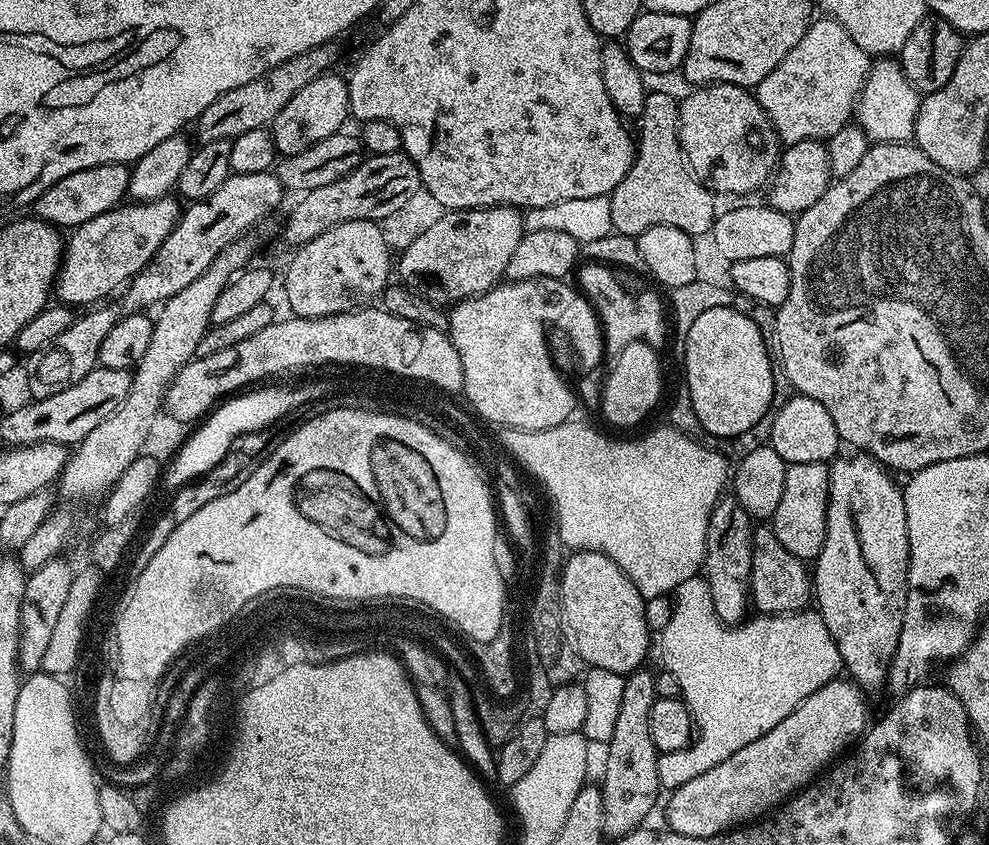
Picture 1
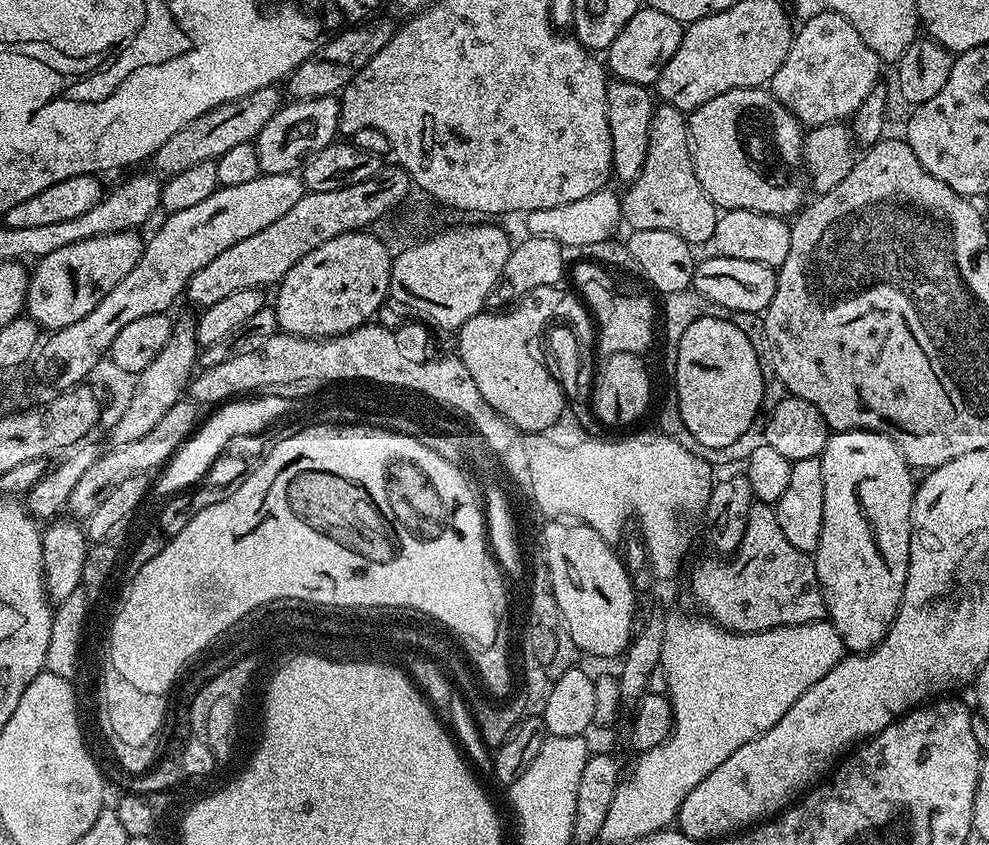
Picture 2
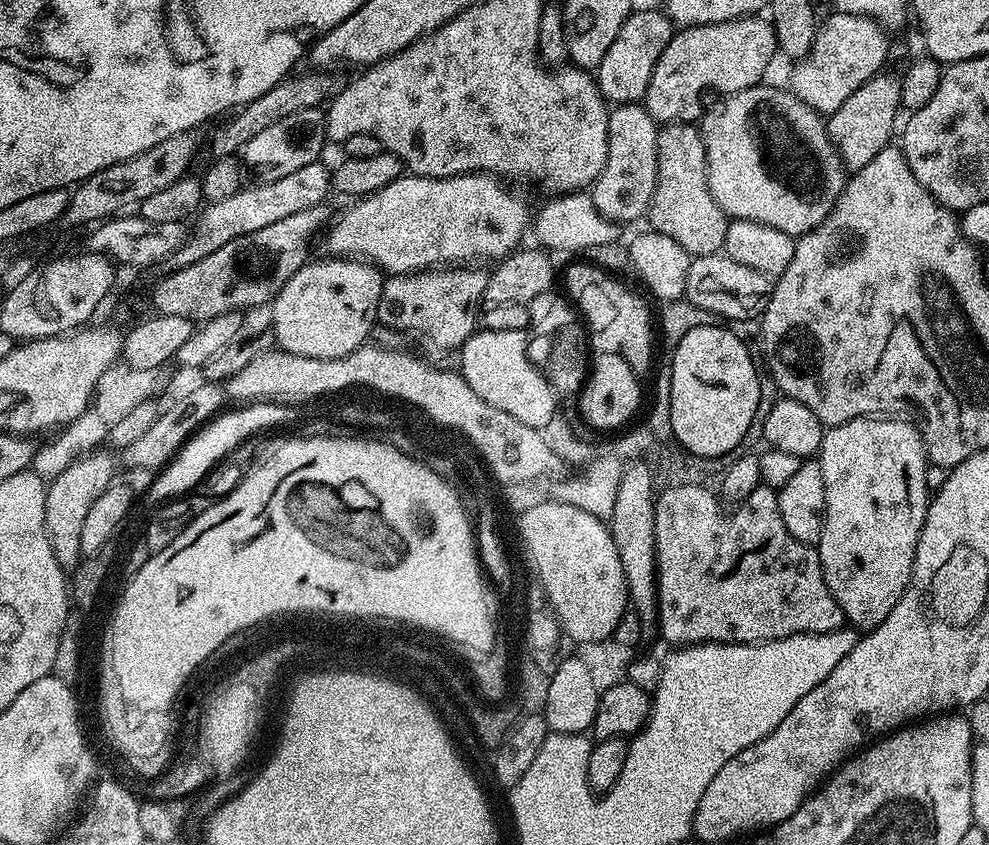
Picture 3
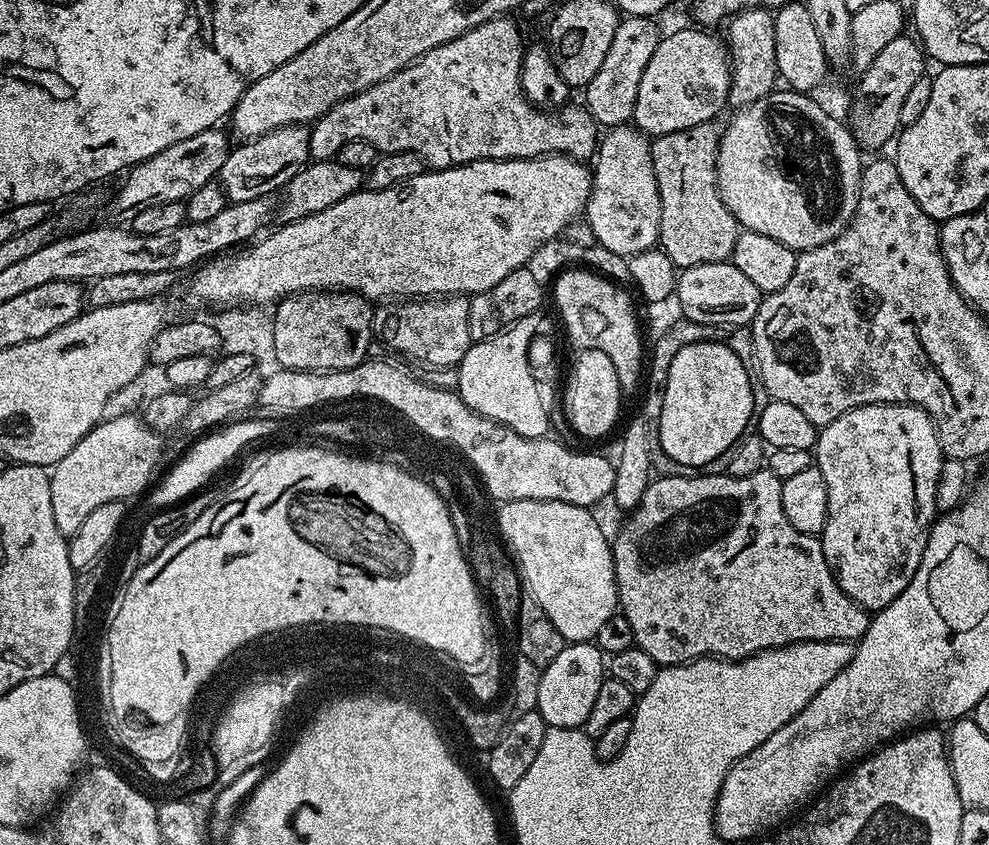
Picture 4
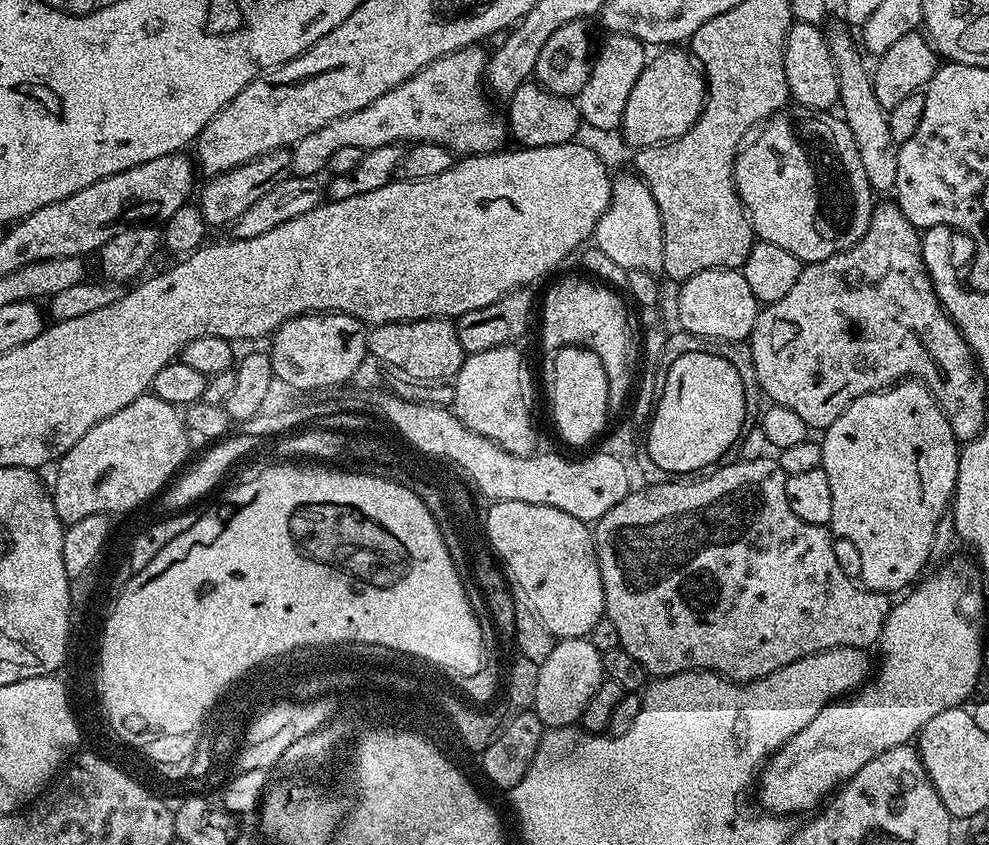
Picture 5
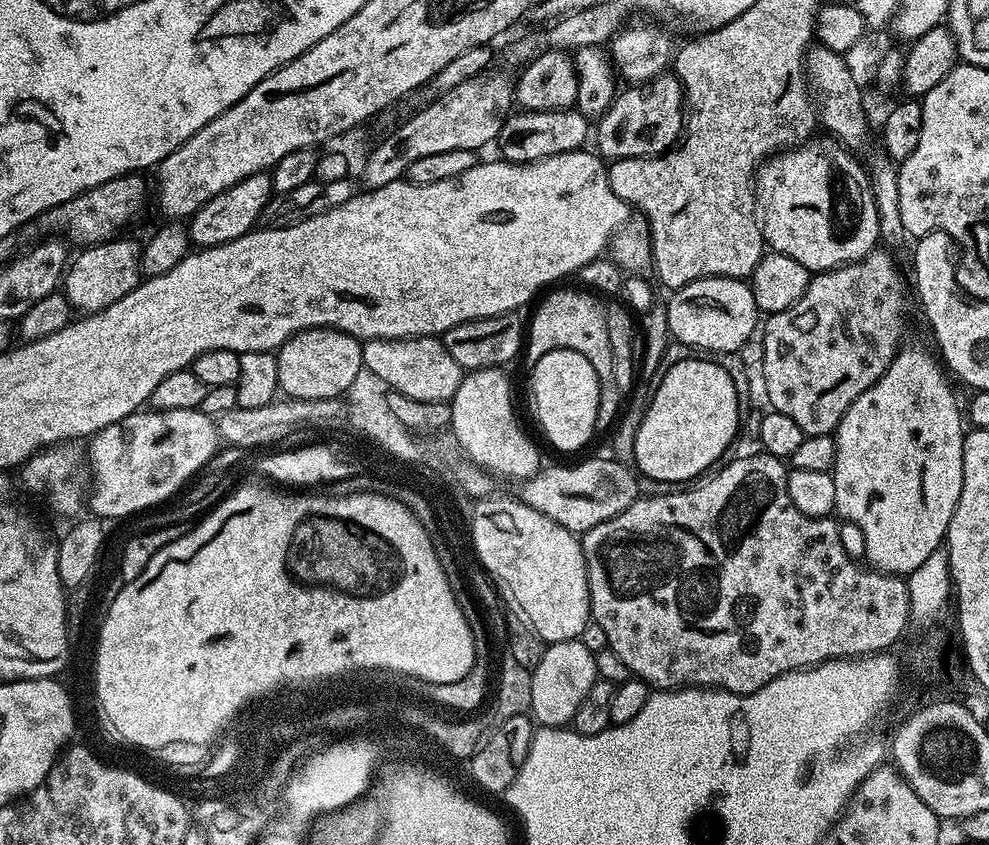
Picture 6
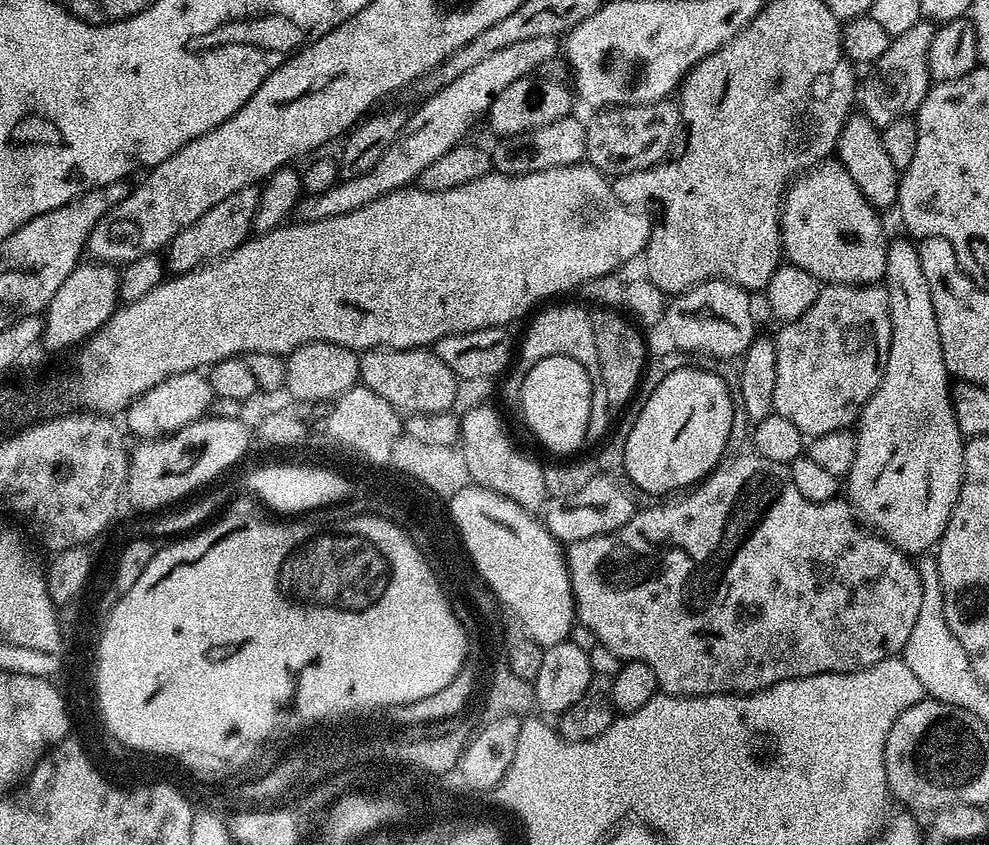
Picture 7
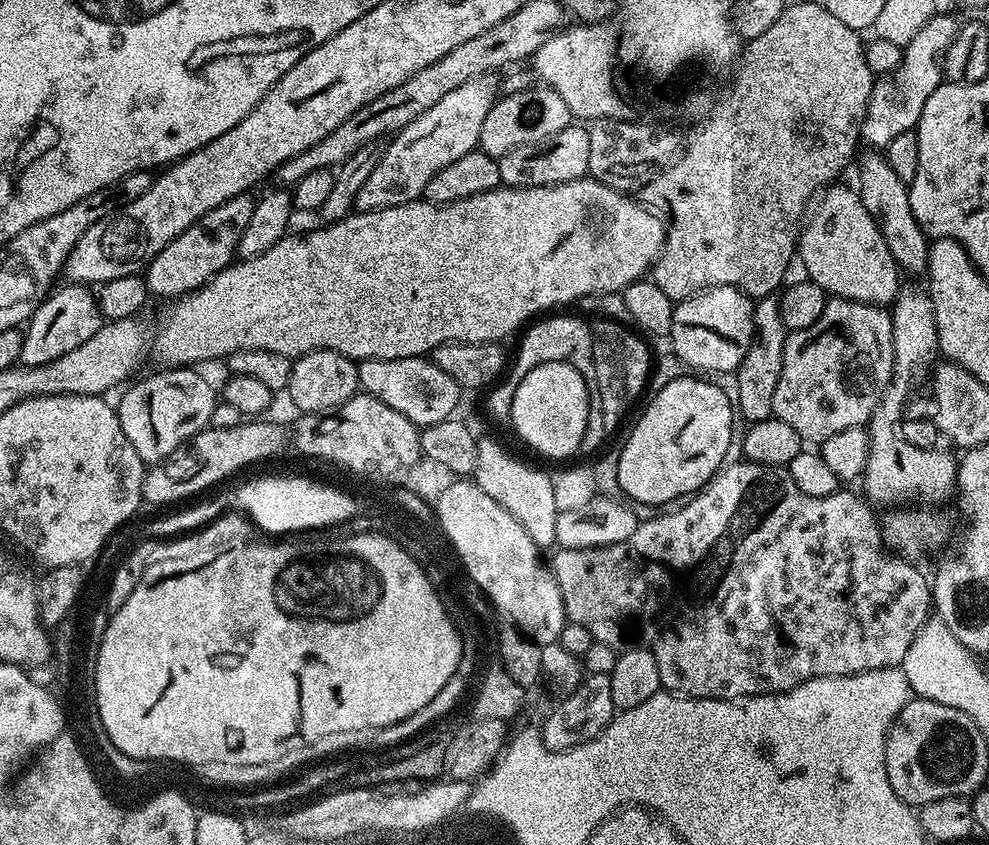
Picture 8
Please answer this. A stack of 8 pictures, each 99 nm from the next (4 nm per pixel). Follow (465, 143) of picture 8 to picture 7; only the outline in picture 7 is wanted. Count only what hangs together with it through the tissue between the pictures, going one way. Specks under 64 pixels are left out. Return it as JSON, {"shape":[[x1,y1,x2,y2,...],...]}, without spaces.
{"shape":[[554,36,526,38,526,42,514,42,514,46,506,46,490,54,490,58,482,58,478,66,470,66,466,74,454,78,454,82,437,90,433,96,427,97,421,103,424,105,416,113,413,111,409,115,408,124,401,130,400,136,382,154,377,164,370,167,370,170,341,179,323,194,301,195,299,202,296,203,295,219,303,222,334,218,338,214,350,214,350,210,362,210,362,206,394,190,415,185,422,170,426,170,430,162,442,158,442,154,446,154,467,137,464,135,471,130,472,123,487,113,494,98,502,94,502,90,506,90,510,82,518,82,523,76,531,76,537,70,543,69,540,67,550,63,555,58,556,52,558,56,561,48,561,41]]}

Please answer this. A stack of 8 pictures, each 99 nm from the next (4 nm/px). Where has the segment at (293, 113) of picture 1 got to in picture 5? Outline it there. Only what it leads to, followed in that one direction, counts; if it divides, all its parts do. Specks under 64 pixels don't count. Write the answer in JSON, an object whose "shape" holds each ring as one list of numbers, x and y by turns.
{"shape":[[279,148,273,152,262,154,234,170,226,170,222,174,205,179,203,181,204,189,202,189,202,184,199,189,199,192,201,191,200,200,198,199,202,218,206,218,206,222,213,229,224,228,227,224,228,227,235,225,236,220,242,218,242,214,246,214,246,210,250,206,254,206,254,202,258,202,258,198,270,194,270,190,274,190,274,186,278,186,278,182,288,179,291,167,291,151]]}

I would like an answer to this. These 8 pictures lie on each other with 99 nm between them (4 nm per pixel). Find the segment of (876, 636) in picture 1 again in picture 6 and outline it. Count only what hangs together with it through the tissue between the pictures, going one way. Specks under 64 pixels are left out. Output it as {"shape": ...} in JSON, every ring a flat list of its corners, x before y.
{"shape":[[901,347,890,362,890,366,882,374,882,378,878,378,878,382,874,382,874,386,870,386,870,390,862,390,862,394,858,394,858,398,854,398,854,402,850,402,850,410,846,410,842,422,836,427,834,433,836,461,831,470,834,478,835,515,841,521,849,520,860,531,860,536,864,539,864,552,868,555,869,562,867,561,867,563,875,571,889,572,892,576,907,578,922,562,926,561,926,558,929,558,936,548,945,543,950,518,954,514,956,503,962,494,962,450,966,435,966,420,962,415,962,404,956,401,956,392,952,389,951,383,953,384,953,381,950,379,949,373,945,371,941,361,935,355,932,357,924,348]]}

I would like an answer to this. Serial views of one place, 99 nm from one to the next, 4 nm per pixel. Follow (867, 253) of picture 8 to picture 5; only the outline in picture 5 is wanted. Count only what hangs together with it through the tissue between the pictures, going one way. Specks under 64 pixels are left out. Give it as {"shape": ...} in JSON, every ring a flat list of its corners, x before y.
{"shape":[[781,110,777,112,736,153,734,182,736,183,736,192,740,195,740,200,744,203,745,210,748,211,748,220,752,223,753,233,759,239,766,242,774,242,774,246,782,246,782,250,790,250,790,254,794,254,794,258,798,258,801,265,806,265,822,262,834,255,835,252,844,252,847,248,853,248,864,237,866,230,870,226,870,218,874,207,874,193,870,182,866,178,866,170,862,170,862,158,858,158,858,146,854,142,847,124,844,123,839,115,831,116,833,113,828,110,788,111]]}

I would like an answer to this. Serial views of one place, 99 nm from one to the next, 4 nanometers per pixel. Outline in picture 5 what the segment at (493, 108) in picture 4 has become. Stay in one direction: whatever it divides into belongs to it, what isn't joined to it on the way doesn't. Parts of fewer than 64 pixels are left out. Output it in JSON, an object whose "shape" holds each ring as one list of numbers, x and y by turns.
{"shape":[[483,47,459,48,457,52,446,54,434,62,430,62,422,70,418,70,406,82,394,86,382,98,374,98,370,106,362,106,362,110,354,110,354,114,346,114,342,118,334,118,334,122,326,122,318,130,306,134,297,144,291,145,293,176,321,175,328,167,330,154,339,150,341,146,354,146,361,150,386,146,387,144,403,145,407,142,422,144,441,144,450,149,453,154,487,154,505,147,504,139,509,139,510,133,506,127,506,120,488,105,484,97,486,93,486,52]]}

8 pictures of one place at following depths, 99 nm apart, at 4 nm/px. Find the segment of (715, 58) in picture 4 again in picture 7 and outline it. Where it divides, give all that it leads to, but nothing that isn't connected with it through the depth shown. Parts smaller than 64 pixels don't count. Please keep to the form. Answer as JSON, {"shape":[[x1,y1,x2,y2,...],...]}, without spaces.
{"shape":[[671,99,653,104,608,106,586,124,586,160,609,178,646,170,669,155,668,147,681,127,680,105]]}

